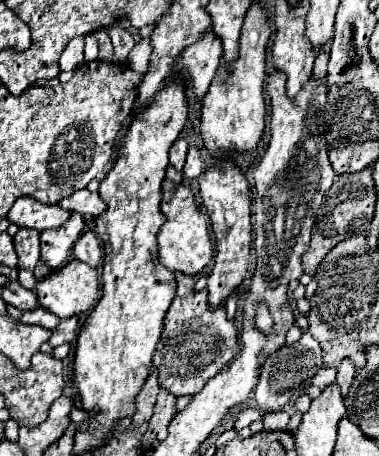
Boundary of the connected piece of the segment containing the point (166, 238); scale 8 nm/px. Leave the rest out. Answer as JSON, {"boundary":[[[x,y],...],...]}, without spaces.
{"boundary":[[[163,180],[161,212],[167,216],[167,222],[161,226],[159,236],[157,236],[161,264],[169,268],[171,272],[183,272],[185,276],[201,274],[213,258],[213,248],[211,248],[207,220],[201,214],[191,188],[183,184],[175,184],[171,180]]]}

